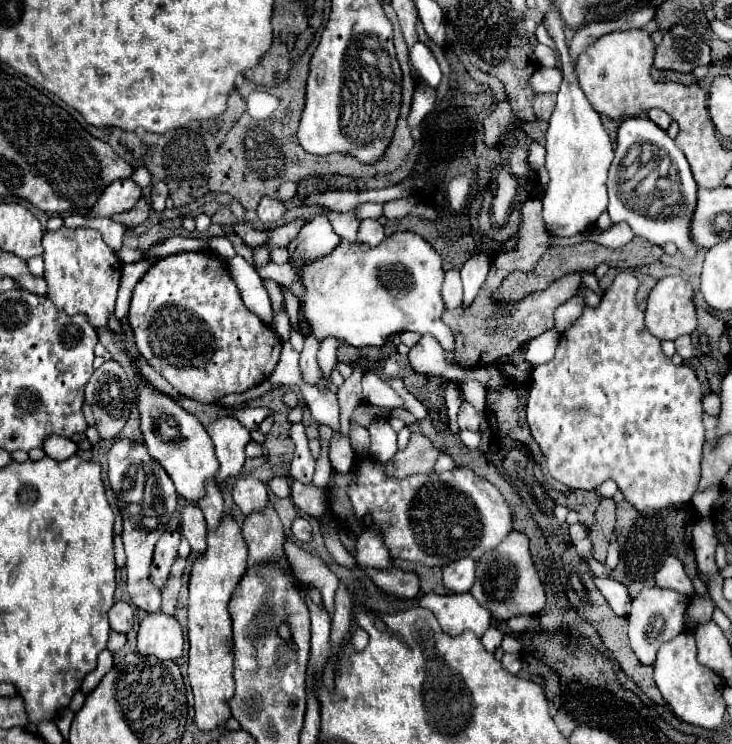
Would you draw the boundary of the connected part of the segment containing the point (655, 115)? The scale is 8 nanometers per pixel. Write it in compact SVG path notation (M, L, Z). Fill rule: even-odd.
M648 110L648 118L650 118L652 122L656 122L662 130L668 130L668 126L670 126L670 122L672 122L672 118L670 118L664 110Z

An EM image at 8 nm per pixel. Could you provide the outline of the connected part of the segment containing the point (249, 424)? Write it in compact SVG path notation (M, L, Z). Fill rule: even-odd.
M246 407L246 410L238 410L234 414L248 430L254 430L254 424L258 426L266 416L270 416L270 410L262 407Z

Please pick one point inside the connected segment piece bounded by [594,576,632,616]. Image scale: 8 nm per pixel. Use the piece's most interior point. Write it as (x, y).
(617, 595)

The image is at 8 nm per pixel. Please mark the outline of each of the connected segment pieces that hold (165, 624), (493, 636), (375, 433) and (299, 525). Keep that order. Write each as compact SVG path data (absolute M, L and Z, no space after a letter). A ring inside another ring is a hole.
M164 612L148 614L138 630L138 652L144 656L156 656L160 660L178 660L184 650L184 634L182 626L174 616L166 616Z
M490 628L484 636L482 636L482 644L490 648L490 652L494 652L496 648L500 648L502 642L502 632L498 628Z
M386 418L374 420L368 426L368 432L370 432L370 440L372 440L370 456L376 462L386 464L396 454L396 450L398 450L398 446L396 446L396 432L390 428Z
M296 518L294 522L292 522L292 536L296 538L296 540L300 540L300 542L308 542L312 536L312 526L304 520L304 518Z

